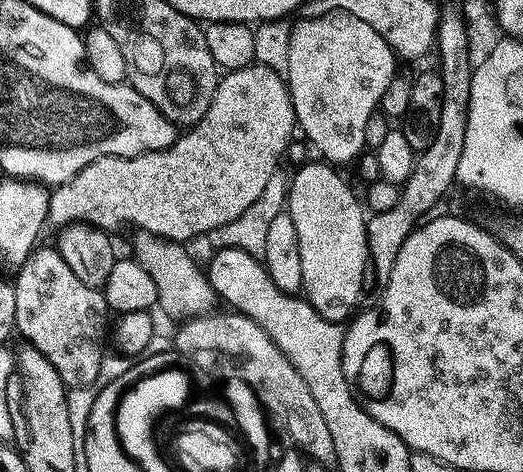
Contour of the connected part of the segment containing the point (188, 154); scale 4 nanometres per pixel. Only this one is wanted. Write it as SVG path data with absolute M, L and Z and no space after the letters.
M251 66L239 72L226 72L218 81L218 89L206 117L185 134L179 135L178 141L171 148L163 152L149 152L127 160L119 156L100 158L96 162L92 162L92 166L80 170L80 174L76 174L76 178L72 178L67 184L55 187L50 197L49 223L55 224L55 229L58 230L67 228L71 224L89 224L94 228L101 228L109 234L116 233L117 228L126 228L131 224L132 227L139 228L137 230L139 233L156 236L160 240L169 240L181 245L185 245L186 240L192 239L193 236L206 236L209 232L216 231L217 228L225 230L231 224L235 224L248 210L252 210L256 206L256 202L260 202L264 190L268 190L268 182L272 182L272 178L279 175L278 163L281 162L282 155L289 150L290 139L293 138L297 128L298 115L294 112L294 100L290 97L287 81L273 68Z

